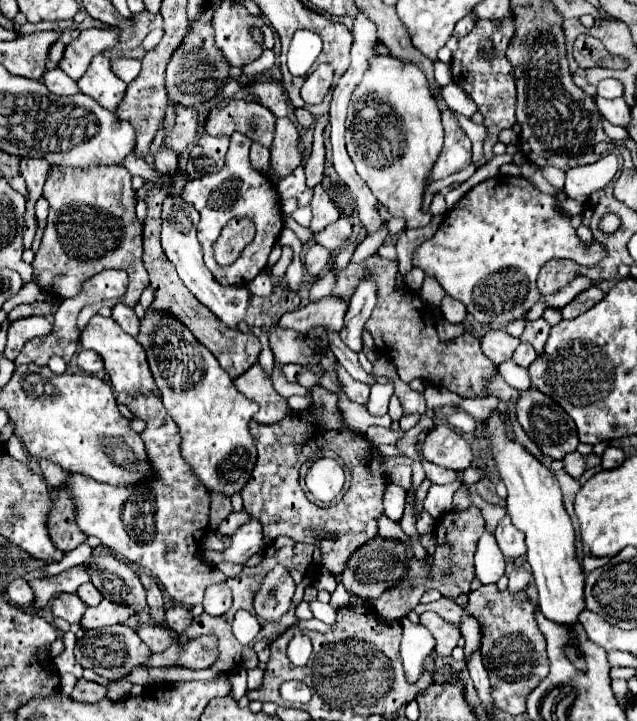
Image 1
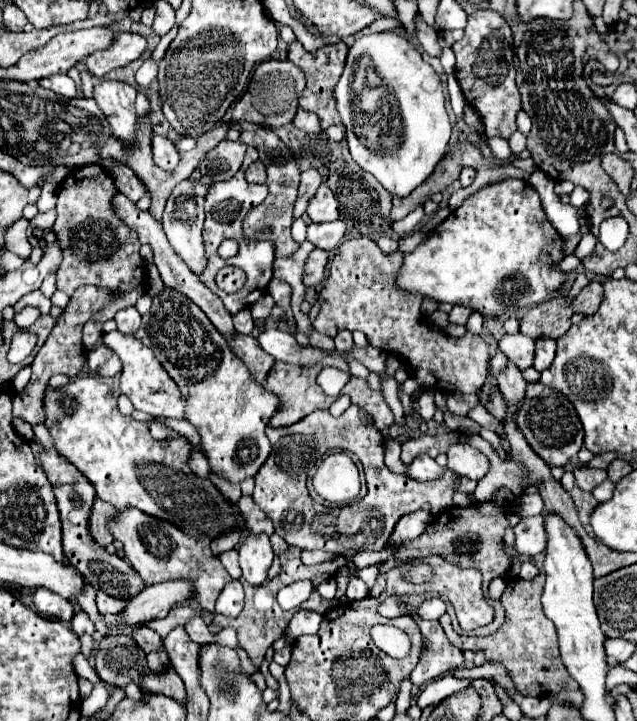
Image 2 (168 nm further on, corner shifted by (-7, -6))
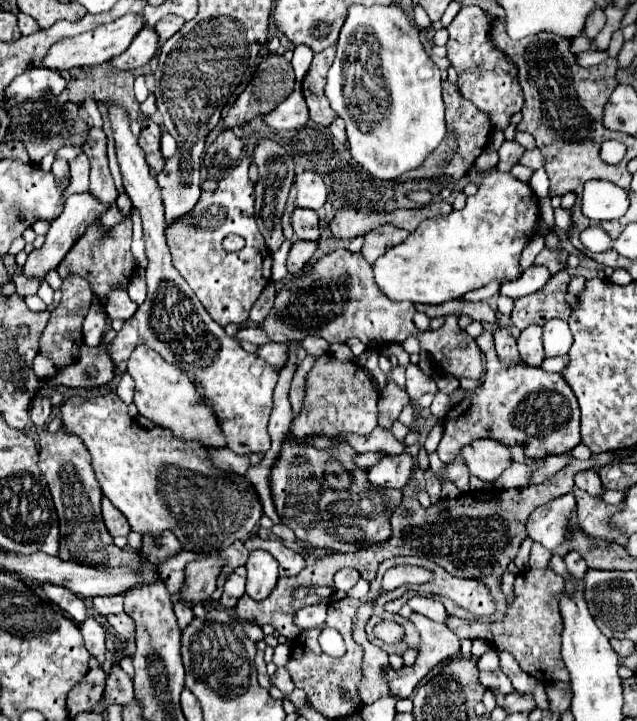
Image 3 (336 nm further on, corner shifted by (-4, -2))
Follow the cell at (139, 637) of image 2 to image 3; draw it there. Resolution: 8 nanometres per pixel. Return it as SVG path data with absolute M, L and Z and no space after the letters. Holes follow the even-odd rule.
M110 614L106 616L110 628L114 628L114 634L126 642L134 642L136 640L136 626L132 622L132 618L128 614Z

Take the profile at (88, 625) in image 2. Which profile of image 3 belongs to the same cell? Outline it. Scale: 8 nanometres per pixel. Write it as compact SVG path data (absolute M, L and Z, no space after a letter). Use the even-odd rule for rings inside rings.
M88 616L82 624L80 624L80 634L84 638L84 644L88 648L88 652L102 664L104 662L104 652L106 652L106 634L102 624Z

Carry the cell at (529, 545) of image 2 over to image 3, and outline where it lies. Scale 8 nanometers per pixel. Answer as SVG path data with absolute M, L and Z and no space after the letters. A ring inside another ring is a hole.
M568 492L562 498L556 498L544 506L538 506L528 522L526 522L526 532L528 538L542 544L548 550L554 550L564 542L564 534L570 524L570 514L574 510L574 494Z

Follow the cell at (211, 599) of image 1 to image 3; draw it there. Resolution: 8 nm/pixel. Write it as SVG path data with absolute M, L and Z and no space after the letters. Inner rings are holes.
M232 574L232 576L226 580L226 584L224 584L222 598L218 600L220 606L226 608L226 610L230 610L230 608L236 604L236 600L244 594L244 584L246 584L244 578L240 578L238 574Z

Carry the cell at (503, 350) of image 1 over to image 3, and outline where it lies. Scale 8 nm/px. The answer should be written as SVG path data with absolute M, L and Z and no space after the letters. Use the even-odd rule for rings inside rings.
M528 326L526 330L522 330L520 336L516 338L516 344L518 344L518 352L520 352L522 360L528 366L540 366L540 362L544 360L542 328L540 326Z

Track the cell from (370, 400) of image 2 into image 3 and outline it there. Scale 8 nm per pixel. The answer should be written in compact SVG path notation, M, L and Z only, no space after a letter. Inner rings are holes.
M324 354L306 376L306 396L300 414L290 422L290 434L298 438L320 432L326 436L366 436L376 428L376 404L378 392L370 386L370 380L360 364L340 362L332 354Z

